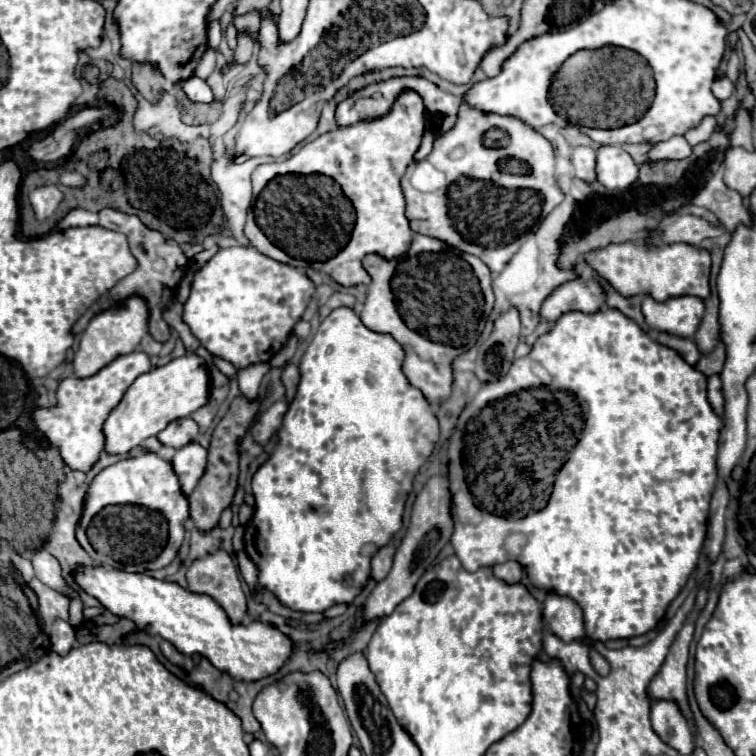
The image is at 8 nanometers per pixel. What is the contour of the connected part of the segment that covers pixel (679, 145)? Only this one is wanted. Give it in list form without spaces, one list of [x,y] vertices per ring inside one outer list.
[[[676,135],[668,141],[652,145],[648,151],[648,163],[658,163],[658,161],[670,161],[670,159],[686,159],[692,155],[692,145],[682,135]]]

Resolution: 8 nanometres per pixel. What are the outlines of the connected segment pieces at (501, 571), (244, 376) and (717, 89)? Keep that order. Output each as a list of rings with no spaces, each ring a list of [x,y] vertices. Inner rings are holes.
[[[506,561],[494,565],[494,575],[506,583],[518,583],[522,579],[522,565],[518,561]]]
[[[256,363],[252,367],[244,367],[238,371],[238,383],[240,383],[240,391],[248,401],[256,401],[258,397],[258,389],[260,389],[260,381],[262,377],[270,371],[272,367],[268,363]]]
[[[718,77],[718,79],[714,81],[714,85],[712,85],[712,93],[714,93],[716,99],[724,101],[724,99],[728,99],[728,97],[734,93],[734,85],[730,83],[728,77]]]

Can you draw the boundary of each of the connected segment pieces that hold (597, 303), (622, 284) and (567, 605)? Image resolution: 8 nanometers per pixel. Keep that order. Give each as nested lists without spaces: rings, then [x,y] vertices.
[[[574,279],[558,289],[544,301],[540,317],[544,321],[556,321],[562,313],[568,311],[582,311],[582,313],[594,313],[604,305],[604,291],[594,279]]]
[[[610,243],[604,249],[596,249],[586,263],[624,297],[650,295],[656,301],[666,301],[682,295],[700,299],[710,295],[710,253],[686,243],[670,243],[662,247],[650,247],[646,243]]]
[[[550,591],[544,601],[544,621],[562,641],[574,641],[584,637],[582,609],[570,597]]]

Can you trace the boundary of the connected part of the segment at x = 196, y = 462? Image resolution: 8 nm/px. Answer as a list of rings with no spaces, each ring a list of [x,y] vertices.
[[[192,441],[188,445],[184,445],[182,449],[176,451],[176,455],[172,457],[172,467],[182,483],[182,493],[190,495],[192,489],[196,487],[196,483],[200,481],[200,477],[206,471],[206,449],[198,443]]]

